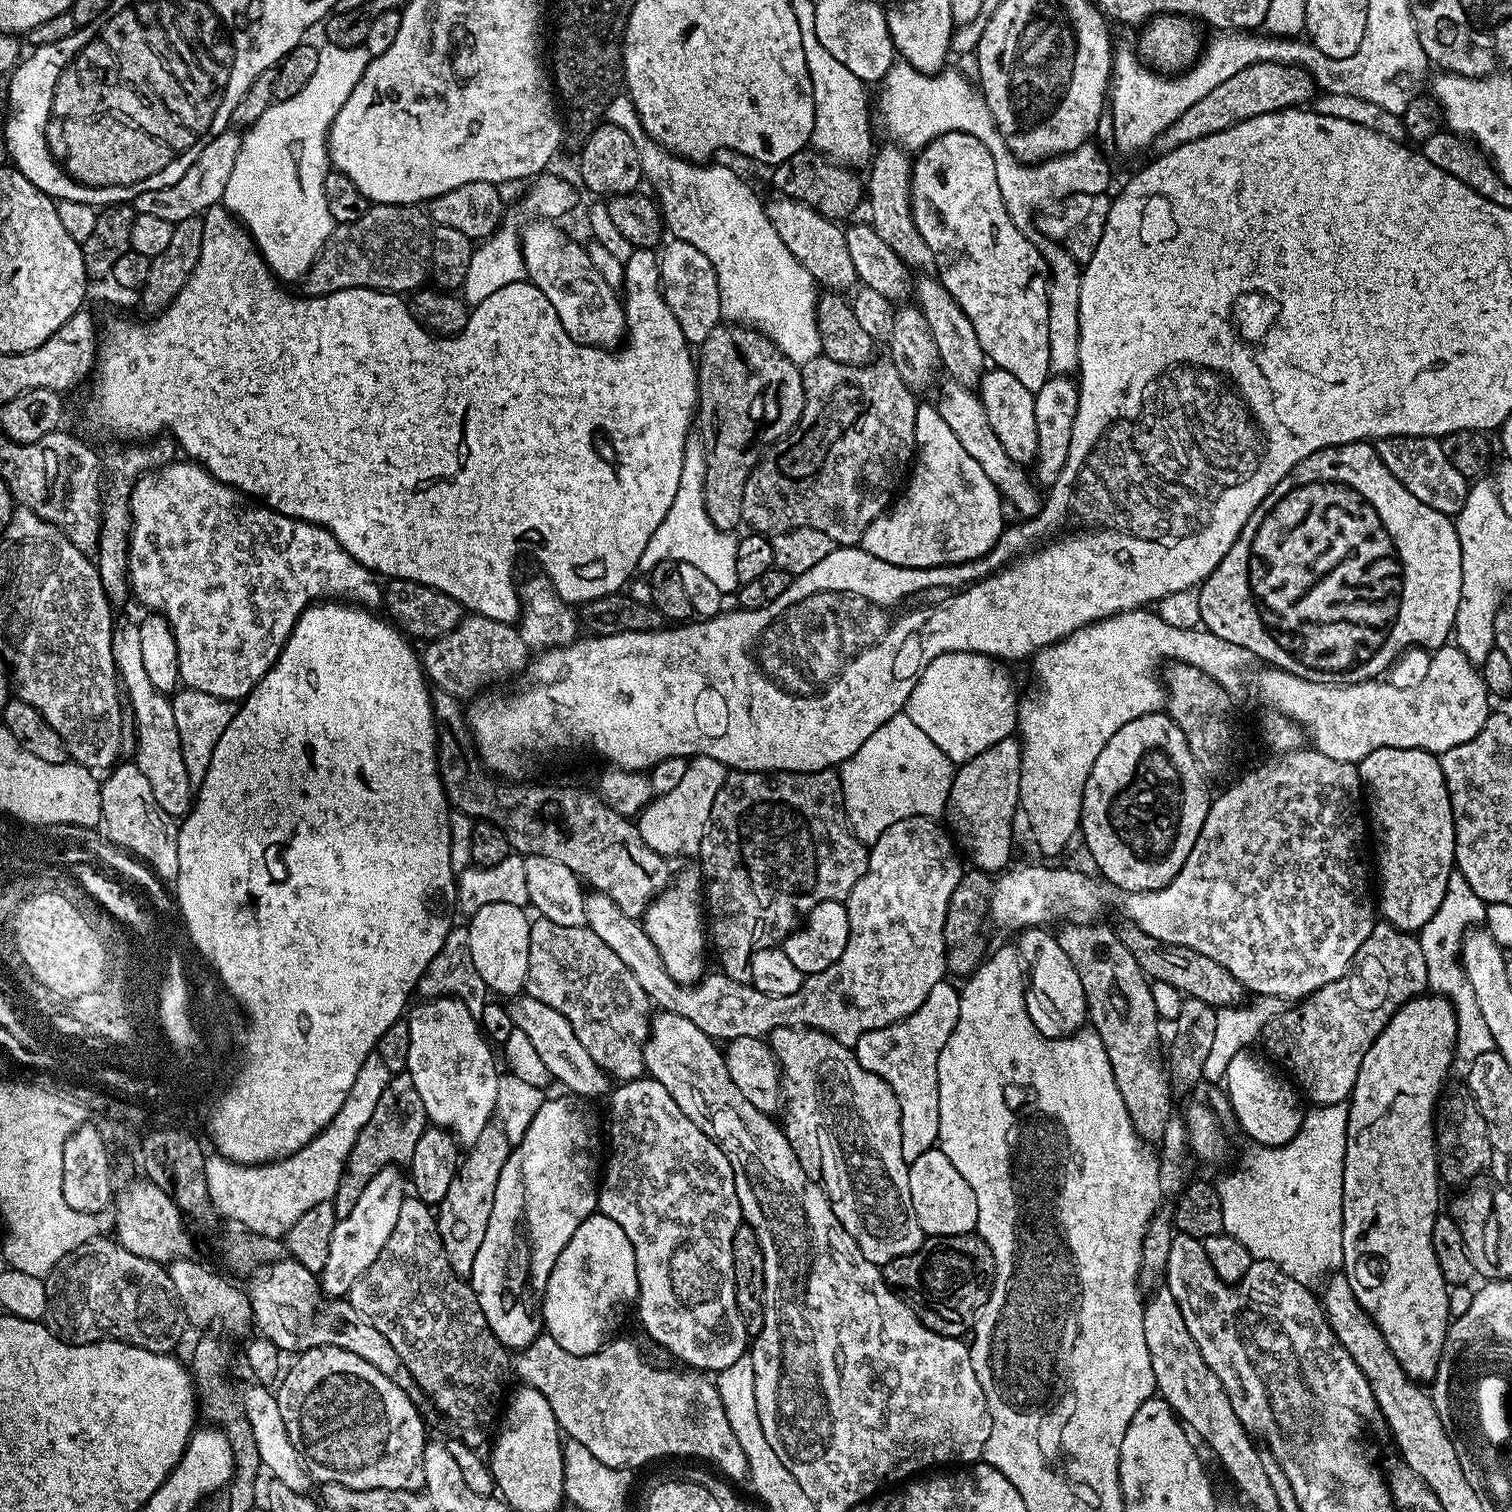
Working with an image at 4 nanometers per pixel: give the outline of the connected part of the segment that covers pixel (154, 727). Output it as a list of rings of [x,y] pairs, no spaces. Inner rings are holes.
[[[117,623],[113,627],[112,656],[116,659],[118,680],[126,693],[127,703],[128,700],[132,703],[130,716],[134,721],[136,733],[134,762],[138,770],[146,774],[146,782],[150,782],[154,802],[158,802],[158,806],[166,810],[166,814],[174,818],[183,818],[188,815],[188,810],[194,803],[194,787],[189,783],[186,766],[183,765],[172,701],[165,693],[158,691],[146,675],[146,666],[142,666],[140,629],[135,623]]]

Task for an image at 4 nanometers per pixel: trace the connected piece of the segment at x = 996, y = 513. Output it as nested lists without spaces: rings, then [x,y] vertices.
[[[935,403],[916,405],[916,421],[912,437],[916,440],[916,455],[906,480],[906,487],[895,497],[887,512],[883,512],[862,534],[859,547],[865,548],[874,558],[903,568],[943,568],[950,564],[965,564],[982,558],[998,542],[1006,521],[1000,509],[1000,491],[986,478],[982,466],[970,458],[968,451],[958,442],[954,430],[938,414]]]

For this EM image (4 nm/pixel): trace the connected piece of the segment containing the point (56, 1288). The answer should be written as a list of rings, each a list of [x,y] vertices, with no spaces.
[[[97,1238],[88,1240],[82,1246],[70,1250],[56,1262],[50,1270],[44,1285],[48,1299],[46,1323],[54,1335],[67,1344],[96,1344],[100,1340],[121,1340],[124,1344],[133,1344],[149,1352],[171,1353],[172,1348],[180,1344],[184,1336],[186,1321],[178,1290],[170,1282],[167,1267],[155,1264],[152,1260],[138,1258],[130,1254],[115,1239]]]

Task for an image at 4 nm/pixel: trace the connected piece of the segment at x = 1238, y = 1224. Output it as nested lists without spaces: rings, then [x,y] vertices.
[[[1322,1104],[1312,1106],[1305,1111],[1304,1121],[1294,1134],[1290,1142],[1286,1142],[1280,1148],[1265,1148],[1263,1146],[1249,1147],[1249,1152],[1236,1164],[1233,1172],[1225,1174],[1218,1180],[1220,1190],[1220,1201],[1222,1202],[1222,1222],[1224,1231],[1228,1235],[1238,1238],[1246,1250],[1250,1250],[1253,1260],[1265,1260],[1276,1264],[1283,1272],[1290,1274],[1294,1282],[1302,1282],[1309,1286],[1320,1286],[1327,1281],[1328,1277],[1339,1273],[1344,1266],[1344,1255],[1342,1254],[1342,1210],[1344,1209],[1344,1159],[1346,1158],[1346,1126],[1348,1125],[1348,1104]]]

